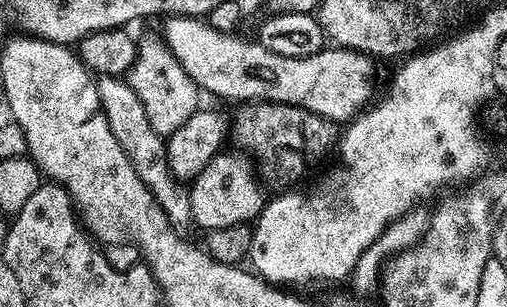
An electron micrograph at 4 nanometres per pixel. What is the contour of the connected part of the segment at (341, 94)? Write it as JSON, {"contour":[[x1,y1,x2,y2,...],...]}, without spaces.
{"contour":[[165,17,163,40,169,46,175,59,187,71,187,75,197,84,198,90,226,97,232,103,251,101,274,101,280,105,301,105,313,113,318,113,326,121,348,122,358,116,370,104,369,101,369,64,370,58,354,49,323,47,318,53,306,57,275,55,256,40,243,41,239,35,220,33,209,26,208,20,199,17]]}

